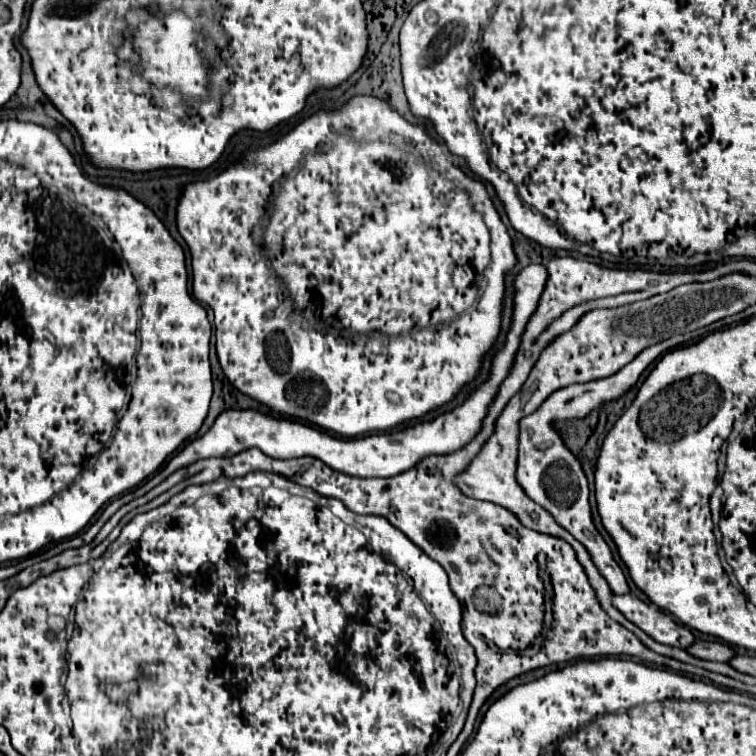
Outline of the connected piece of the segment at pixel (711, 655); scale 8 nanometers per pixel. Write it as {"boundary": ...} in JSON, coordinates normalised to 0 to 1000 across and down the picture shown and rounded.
{"boundary":[[[923,847],[918,854],[907,857],[915,868],[931,870],[931,873],[947,873],[947,876],[963,876],[971,870],[971,860],[963,852],[955,849],[937,849],[937,847]]]}

